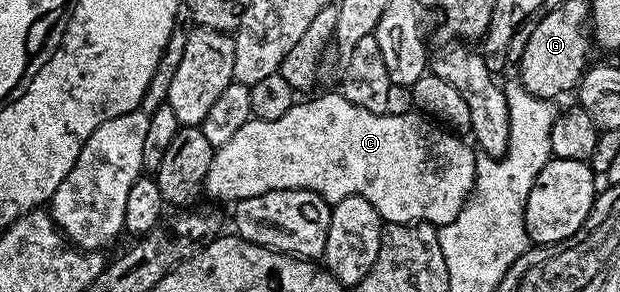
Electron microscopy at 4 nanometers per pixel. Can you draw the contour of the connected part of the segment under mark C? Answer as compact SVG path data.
M337 91L334 92L328 93L327 96L318 96L315 100L306 100L303 104L302 101L296 102L290 107L288 114L283 114L282 117L275 120L255 120L252 118L248 122L244 122L244 126L240 126L239 132L232 138L228 138L228 142L224 142L224 146L214 149L212 166L208 168L204 185L205 195L207 197L210 195L214 200L237 202L244 198L256 198L256 194L268 194L272 190L299 188L300 190L312 190L316 194L320 194L325 200L330 201L331 205L339 204L341 200L349 196L368 198L368 202L372 202L372 206L376 206L376 210L382 215L386 224L420 224L425 222L441 226L452 222L452 218L456 218L456 214L460 214L460 210L470 199L470 191L474 188L475 149L469 143L466 145L461 140L463 138L461 135L439 126L433 119L427 118L417 111L412 110L408 114L400 114L399 116L369 113L368 110L353 105L348 98Z

